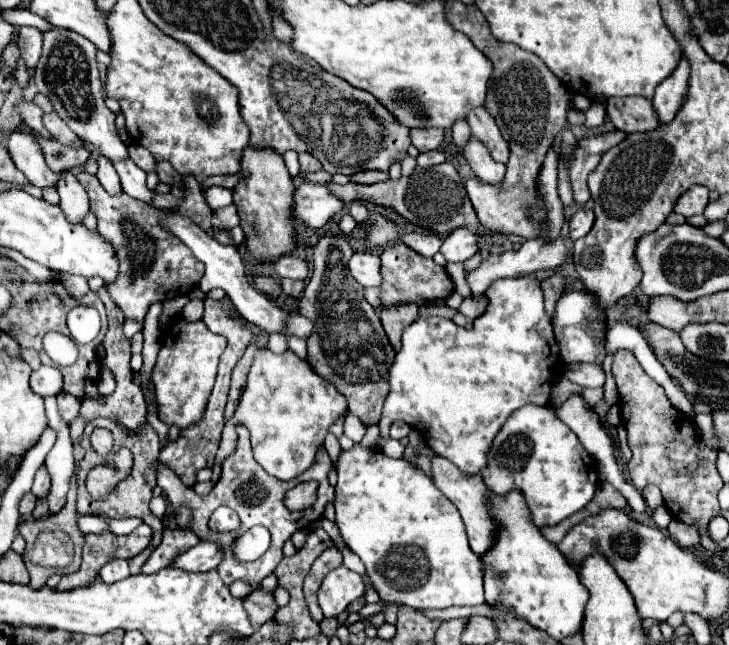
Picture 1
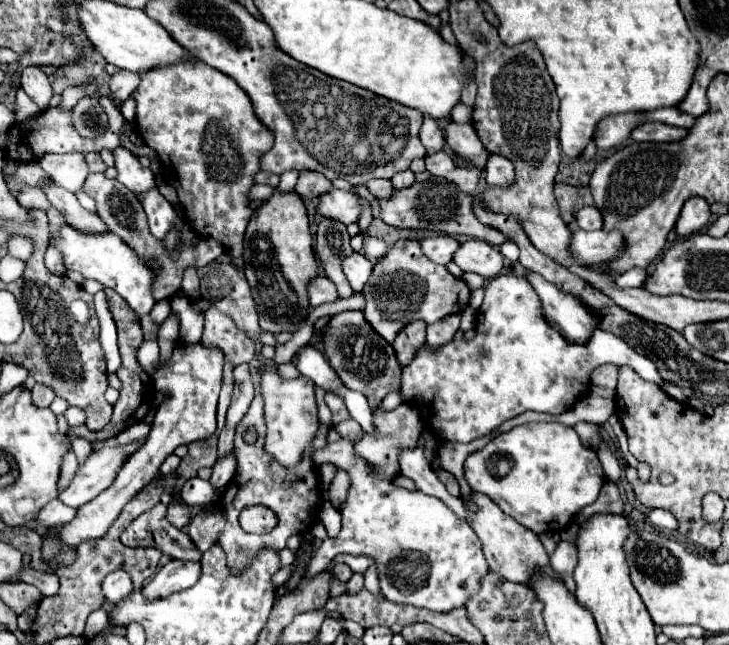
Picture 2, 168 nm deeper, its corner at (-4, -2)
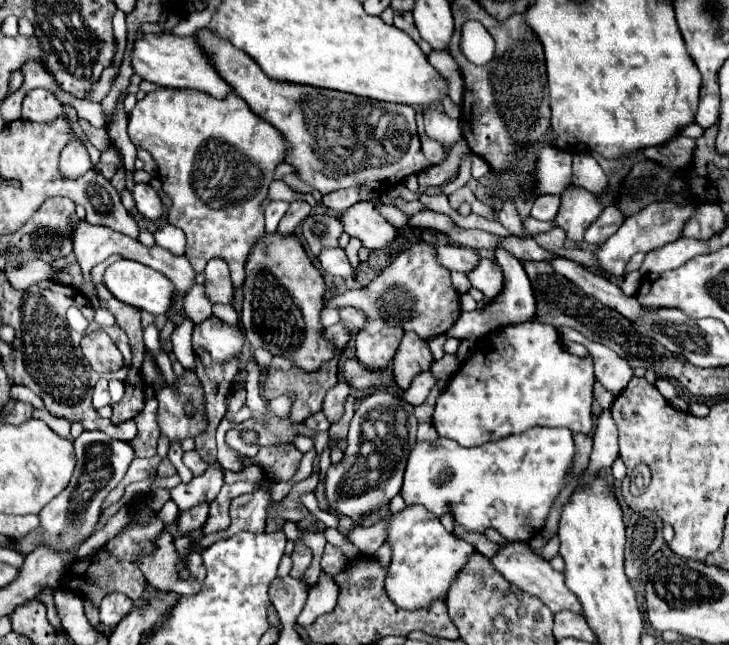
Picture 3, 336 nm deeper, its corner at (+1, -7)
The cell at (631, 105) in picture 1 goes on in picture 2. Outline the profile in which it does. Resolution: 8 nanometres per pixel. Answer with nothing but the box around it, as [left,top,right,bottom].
[630,121,688,141]

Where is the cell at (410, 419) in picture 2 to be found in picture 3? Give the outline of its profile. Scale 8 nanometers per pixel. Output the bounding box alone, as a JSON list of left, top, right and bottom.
[325,392,417,526]

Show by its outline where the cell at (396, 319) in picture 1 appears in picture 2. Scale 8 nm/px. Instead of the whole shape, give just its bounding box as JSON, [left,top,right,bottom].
[394,321,426,365]

